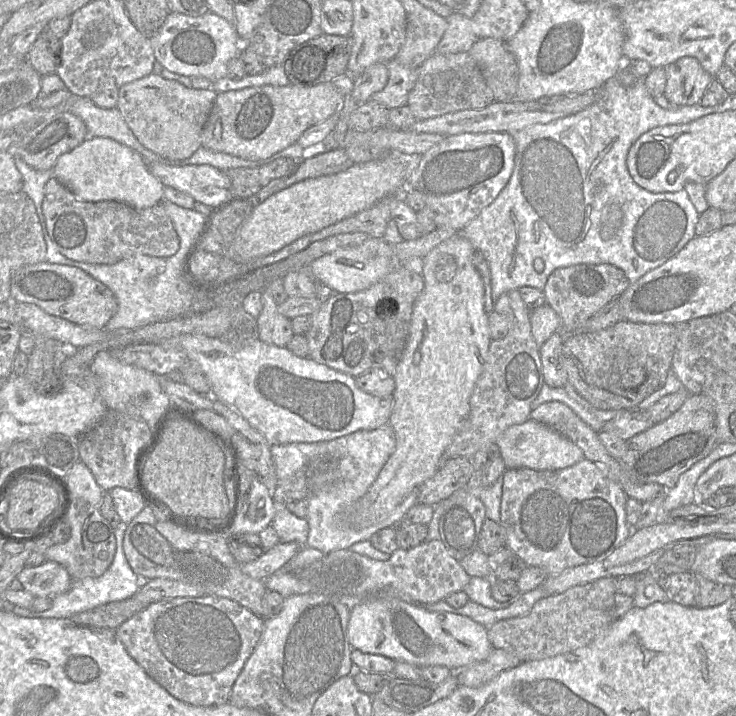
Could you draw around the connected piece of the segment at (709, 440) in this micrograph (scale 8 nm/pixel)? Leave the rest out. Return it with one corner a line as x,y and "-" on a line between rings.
702,393
690,395
669,418
625,441
625,452
618,461
629,480
637,485
657,483
671,489
681,474
718,444
714,402

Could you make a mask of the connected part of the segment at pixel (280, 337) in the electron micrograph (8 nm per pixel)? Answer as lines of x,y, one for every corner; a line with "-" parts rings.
262,291
262,310
257,319
258,339
277,347
286,347
294,336
292,322
278,311
271,292

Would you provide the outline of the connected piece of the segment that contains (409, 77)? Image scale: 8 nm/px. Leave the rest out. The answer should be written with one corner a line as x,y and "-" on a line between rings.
396,59
387,62
387,68
386,86
373,94
370,100
392,110
407,104
409,93
417,81
418,69
405,67

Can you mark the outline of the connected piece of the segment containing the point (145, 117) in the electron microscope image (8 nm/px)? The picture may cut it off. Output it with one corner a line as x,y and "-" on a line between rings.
156,71
121,86
116,108
137,140
148,150
169,160
189,158
201,146
201,134
217,92
213,89
188,88
167,80

